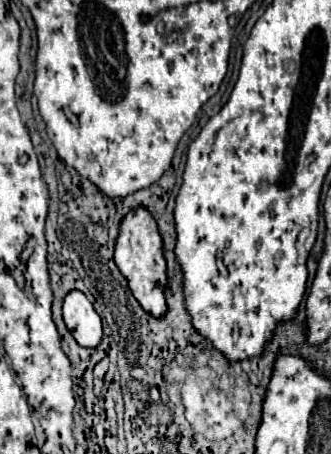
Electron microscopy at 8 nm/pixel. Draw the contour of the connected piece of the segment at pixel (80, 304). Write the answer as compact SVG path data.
M69 291L63 301L63 319L75 341L83 347L97 347L101 343L101 317L91 301L81 291Z

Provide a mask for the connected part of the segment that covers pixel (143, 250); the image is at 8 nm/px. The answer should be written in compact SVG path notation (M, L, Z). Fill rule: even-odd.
M137 207L125 215L119 231L119 241L115 245L115 263L119 271L125 275L125 279L129 281L129 289L135 295L135 299L141 303L141 307L157 319L163 317L167 311L167 303L165 303L167 261L163 257L163 241L157 223L147 209Z

